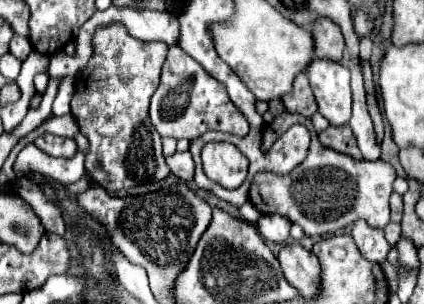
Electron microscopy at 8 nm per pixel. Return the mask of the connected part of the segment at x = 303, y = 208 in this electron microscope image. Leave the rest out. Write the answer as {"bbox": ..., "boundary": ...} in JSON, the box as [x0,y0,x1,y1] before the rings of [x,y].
{"bbox":[249,111,397,237],"boundary":[[[283,111],[281,115],[277,115],[273,119],[273,123],[265,125],[261,147],[273,145],[273,141],[279,139],[295,123],[303,123],[311,131],[309,155],[289,175],[277,175],[271,171],[257,173],[251,183],[249,201],[261,213],[279,213],[279,215],[287,217],[291,223],[301,225],[301,229],[309,237],[335,233],[335,231],[351,225],[357,219],[365,219],[371,227],[385,229],[385,225],[389,221],[389,195],[393,191],[393,181],[397,177],[395,169],[381,159],[357,161],[349,155],[337,153],[329,147],[323,147],[317,139],[317,133],[315,133],[311,121],[307,117],[301,117],[301,115],[289,113],[289,111]]]}

